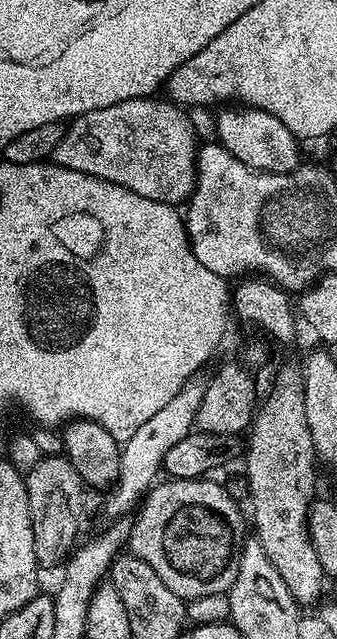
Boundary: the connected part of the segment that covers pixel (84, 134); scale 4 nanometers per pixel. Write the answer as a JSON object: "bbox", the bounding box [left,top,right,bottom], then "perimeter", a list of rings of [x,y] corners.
{"bbox":[53,99,200,205],"perimeter":[[[158,99],[125,100],[73,117],[56,146],[53,163],[119,184],[156,202],[185,205],[198,173],[200,139],[179,105]]]}

